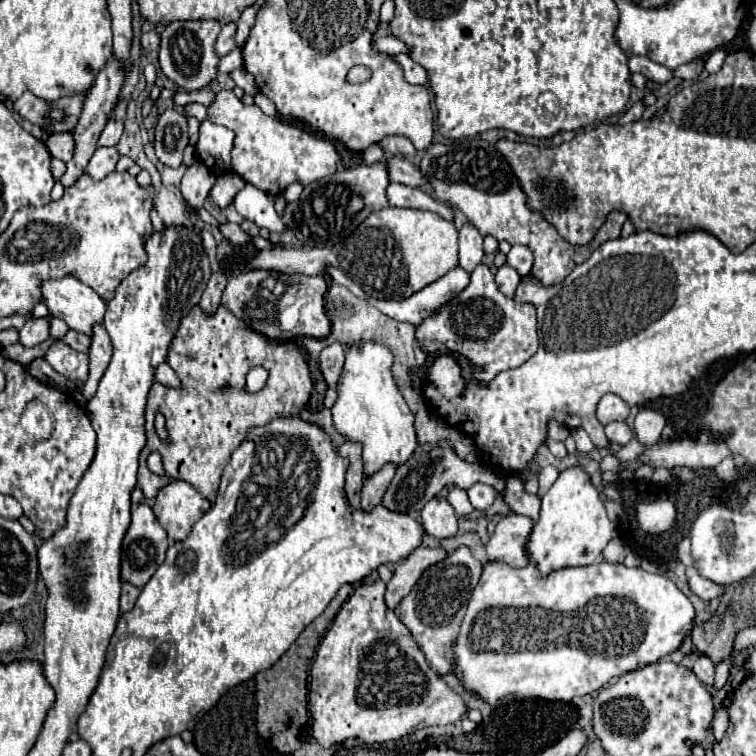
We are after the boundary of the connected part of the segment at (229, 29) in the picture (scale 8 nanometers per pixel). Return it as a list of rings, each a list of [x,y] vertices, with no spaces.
[[[228,22],[228,24],[222,28],[222,32],[220,32],[218,40],[216,40],[216,52],[218,52],[220,56],[228,54],[228,52],[236,46],[234,36],[236,36],[236,22]]]

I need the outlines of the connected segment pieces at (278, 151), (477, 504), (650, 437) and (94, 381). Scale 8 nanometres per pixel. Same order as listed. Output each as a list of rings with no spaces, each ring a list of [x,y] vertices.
[[[220,90],[214,102],[208,106],[208,120],[234,130],[232,170],[240,174],[248,184],[266,190],[272,196],[282,194],[292,182],[300,180],[310,184],[336,172],[338,150],[322,136],[316,136],[304,128],[294,128],[280,118],[266,116],[258,106],[246,106],[232,90]]]
[[[474,484],[472,488],[468,488],[468,496],[470,496],[470,502],[476,510],[488,510],[494,502],[496,490],[486,484]]]
[[[642,408],[638,414],[636,414],[636,420],[634,420],[634,432],[636,432],[636,438],[642,442],[642,444],[654,444],[660,440],[660,434],[664,430],[664,416],[652,408]]]
[[[96,324],[96,328],[94,328],[92,346],[90,346],[88,356],[90,356],[90,378],[82,386],[82,392],[86,398],[92,398],[98,388],[98,382],[104,376],[104,372],[110,364],[110,358],[112,358],[112,342],[110,342],[110,336],[102,324]]]

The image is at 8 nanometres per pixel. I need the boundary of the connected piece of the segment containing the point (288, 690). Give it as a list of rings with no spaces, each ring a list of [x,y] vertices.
[[[344,584],[334,600],[326,606],[326,610],[304,628],[304,632],[296,638],[296,642],[280,656],[280,660],[266,672],[260,672],[256,676],[256,728],[262,738],[266,738],[280,754],[292,754],[296,752],[300,742],[300,730],[308,724],[308,668],[314,660],[316,648],[320,640],[324,638],[328,626],[332,624],[334,616],[338,614],[340,606],[348,600],[352,586]]]

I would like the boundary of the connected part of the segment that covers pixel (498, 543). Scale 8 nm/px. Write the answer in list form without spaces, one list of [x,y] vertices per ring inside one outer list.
[[[508,514],[496,524],[494,534],[486,544],[488,562],[504,562],[512,568],[522,568],[528,564],[528,554],[524,552],[524,540],[532,530],[532,520],[520,514]]]

